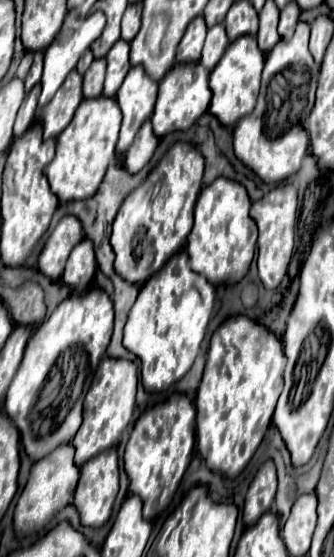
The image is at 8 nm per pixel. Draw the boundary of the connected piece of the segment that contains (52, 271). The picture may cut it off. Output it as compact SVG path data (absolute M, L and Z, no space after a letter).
M66 215L54 227L50 237L46 239L40 255L38 255L38 269L50 277L58 279L64 271L64 263L76 243L82 241L82 225L74 215Z

